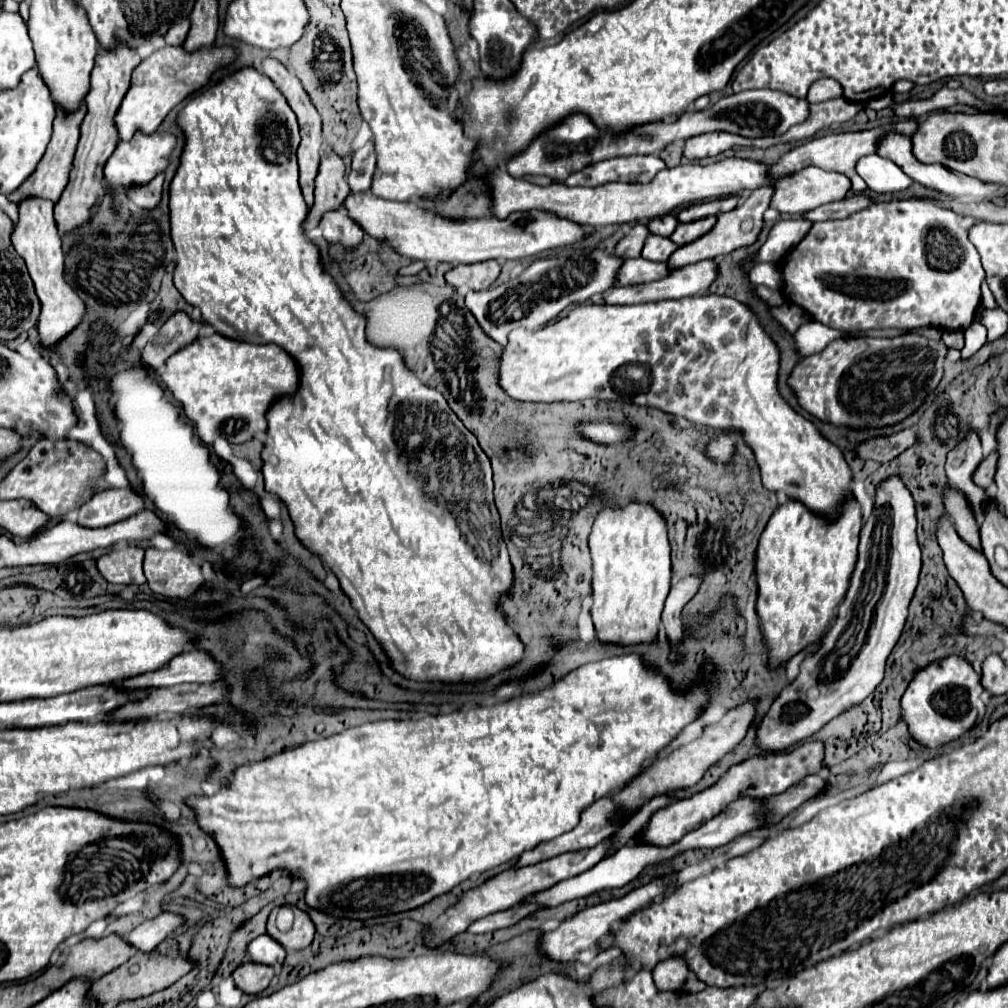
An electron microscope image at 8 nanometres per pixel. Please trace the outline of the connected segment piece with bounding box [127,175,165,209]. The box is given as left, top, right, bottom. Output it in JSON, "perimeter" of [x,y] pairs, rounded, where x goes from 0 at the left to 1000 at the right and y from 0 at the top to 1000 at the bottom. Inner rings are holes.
{"perimeter":[[[154,176],[144,188],[128,188],[126,195],[140,207],[154,207],[160,201],[160,191],[162,191],[162,180],[164,176]]]}

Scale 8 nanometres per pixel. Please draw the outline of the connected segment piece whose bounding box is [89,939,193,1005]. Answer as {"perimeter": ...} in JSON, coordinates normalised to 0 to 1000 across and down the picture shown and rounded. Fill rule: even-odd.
{"perimeter":[[[166,932],[166,934],[158,936],[156,941],[148,943],[148,945],[136,943],[126,953],[126,959],[122,955],[120,959],[112,961],[110,965],[96,971],[88,981],[88,991],[92,991],[98,997],[106,997],[108,993],[132,993],[138,989],[146,989],[150,985],[166,981],[168,977],[178,973],[182,967],[186,967],[188,961],[191,961],[191,957],[188,957],[188,953],[184,953],[184,949],[178,949],[176,936],[172,932]]]}

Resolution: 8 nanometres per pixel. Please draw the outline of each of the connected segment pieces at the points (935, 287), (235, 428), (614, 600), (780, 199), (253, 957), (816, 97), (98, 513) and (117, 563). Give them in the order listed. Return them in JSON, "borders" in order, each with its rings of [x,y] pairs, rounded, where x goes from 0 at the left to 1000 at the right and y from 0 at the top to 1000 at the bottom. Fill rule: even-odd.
{"borders":[[[[878,199],[832,217],[807,221],[805,229],[777,257],[775,277],[783,301],[795,305],[805,316],[838,328],[876,324],[934,324],[959,326],[973,301],[975,265],[969,247],[959,235],[959,221],[943,207],[924,199]]],[[[217,330],[195,334],[191,340],[170,352],[154,370],[160,382],[172,390],[174,398],[180,400],[184,414],[191,420],[193,430],[205,441],[209,441],[213,436],[223,436],[225,439],[243,439],[253,430],[263,430],[265,404],[275,396],[275,392],[293,390],[297,378],[297,366],[293,358],[275,342],[253,342],[245,338],[223,336]]],[[[624,499],[620,505],[598,505],[584,531],[588,555],[586,612],[592,634],[604,640],[648,638],[666,576],[666,553],[660,515],[646,501]]],[[[801,166],[769,182],[765,205],[773,211],[801,211],[813,203],[834,199],[844,189],[844,180],[836,172]]],[[[263,926],[245,938],[245,947],[247,947],[247,953],[251,955],[273,957],[273,955],[281,955],[283,941],[279,941],[279,938],[269,934],[269,930]]],[[[826,78],[809,80],[805,84],[803,92],[801,92],[803,102],[814,102],[814,100],[820,100],[820,98],[826,98],[826,96],[834,96],[834,86]]],[[[106,485],[84,497],[74,511],[74,517],[82,523],[96,525],[116,517],[128,515],[142,505],[142,495],[130,485]]],[[[112,543],[96,555],[96,564],[104,576],[114,580],[142,580],[142,551],[140,543]]]]}

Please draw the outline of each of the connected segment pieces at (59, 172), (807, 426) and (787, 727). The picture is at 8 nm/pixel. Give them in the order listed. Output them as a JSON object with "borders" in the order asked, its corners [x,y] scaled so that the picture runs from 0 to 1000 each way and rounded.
{"borders":[[[[84,104],[76,110],[76,114],[64,114],[61,110],[57,112],[55,122],[53,122],[53,136],[51,136],[51,140],[47,144],[47,150],[45,150],[43,158],[39,160],[39,164],[37,164],[35,172],[29,176],[29,180],[25,180],[21,184],[21,188],[13,189],[7,195],[11,201],[19,203],[21,199],[31,197],[31,195],[45,195],[45,197],[49,197],[53,201],[59,199],[59,195],[61,195],[61,191],[63,191],[63,188],[66,186],[66,180],[68,180],[68,170],[70,170],[70,162],[72,162],[72,154],[74,154],[76,140],[78,140],[78,124],[80,124],[84,112],[86,112]]],[[[688,293],[688,295],[680,295],[680,297],[672,297],[672,299],[654,299],[654,301],[638,301],[638,303],[586,303],[586,301],[578,301],[572,303],[568,309],[564,309],[563,314],[543,320],[533,328],[521,328],[521,326],[511,326],[505,330],[503,342],[499,344],[497,356],[495,356],[495,384],[509,396],[513,398],[576,398],[576,396],[600,396],[600,398],[626,398],[632,402],[644,402],[644,404],[652,404],[660,410],[668,410],[668,412],[676,412],[688,420],[693,422],[705,422],[713,428],[721,428],[721,426],[729,426],[735,428],[737,436],[741,438],[741,441],[749,447],[753,465],[755,465],[755,473],[757,473],[757,481],[763,487],[777,487],[783,495],[787,493],[789,497],[797,499],[805,509],[811,509],[816,515],[830,515],[834,511],[836,501],[844,495],[846,485],[844,485],[844,477],[846,477],[846,469],[840,461],[840,457],[836,455],[836,449],[832,447],[832,443],[828,443],[826,439],[822,439],[805,418],[801,418],[797,412],[791,412],[775,394],[771,388],[771,366],[773,366],[773,346],[767,340],[767,336],[757,328],[757,324],[753,322],[751,314],[745,311],[743,305],[739,305],[737,301],[725,297],[725,295],[713,295],[713,293]]],[[[884,473],[874,479],[870,483],[868,503],[854,525],[852,557],[838,596],[832,600],[830,614],[814,636],[814,642],[799,652],[791,674],[775,686],[751,719],[749,739],[755,745],[777,745],[805,731],[826,711],[854,697],[874,678],[878,656],[896,626],[900,602],[914,564],[908,521],[906,493],[894,481],[894,475]]]]}

